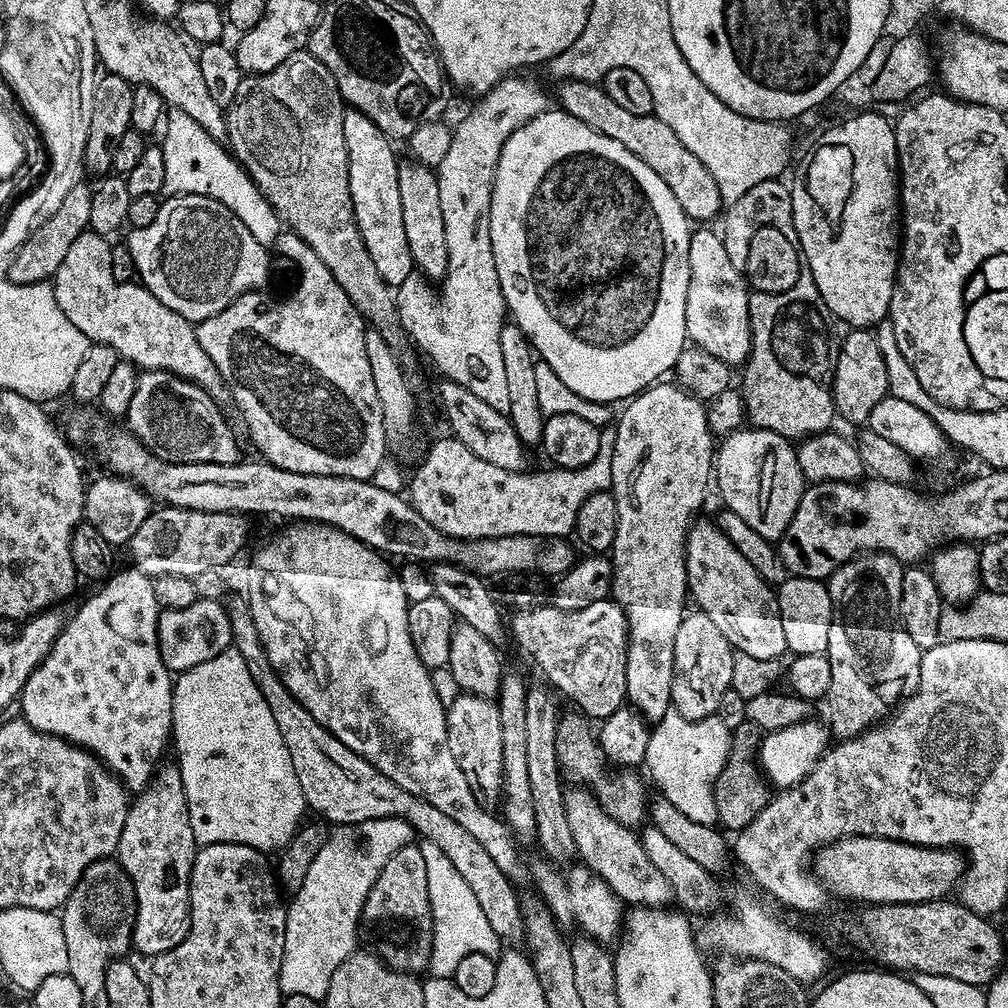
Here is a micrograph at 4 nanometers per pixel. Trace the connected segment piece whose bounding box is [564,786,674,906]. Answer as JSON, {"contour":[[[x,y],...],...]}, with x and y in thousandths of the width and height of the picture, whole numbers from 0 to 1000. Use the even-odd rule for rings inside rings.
{"contour":[[[564,781],[560,788],[562,812],[565,815],[565,827],[569,827],[574,856],[584,861],[588,869],[597,871],[601,879],[623,899],[663,899],[669,888],[665,875],[653,867],[647,852],[639,843],[626,820],[614,817],[595,800],[595,795],[582,781]]]}

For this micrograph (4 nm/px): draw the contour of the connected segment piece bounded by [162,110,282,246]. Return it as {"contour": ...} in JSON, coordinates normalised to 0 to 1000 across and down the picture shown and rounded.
{"contour":[[[174,109],[166,112],[162,131],[161,146],[165,161],[163,190],[167,194],[196,192],[212,196],[228,207],[242,221],[244,228],[248,228],[248,232],[256,236],[258,242],[273,243],[280,232],[280,219],[273,206],[256,189],[245,171],[231,157],[227,148],[219,140],[211,139],[208,133],[204,133],[204,129],[200,129],[200,125],[196,125],[196,121],[188,117],[188,113]]]}

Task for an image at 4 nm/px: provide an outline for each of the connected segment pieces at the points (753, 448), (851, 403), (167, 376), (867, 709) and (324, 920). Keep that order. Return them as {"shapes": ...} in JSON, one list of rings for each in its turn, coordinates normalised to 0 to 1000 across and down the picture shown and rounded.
{"shapes":[[[[735,424],[713,438],[708,448],[708,484],[718,495],[717,503],[732,510],[756,534],[770,538],[784,522],[796,494],[800,477],[787,438],[764,427]]],[[[845,325],[842,330],[841,334],[836,334],[833,343],[831,359],[825,376],[825,394],[827,395],[829,412],[834,418],[837,416],[841,421],[857,423],[860,422],[863,407],[867,407],[867,403],[871,403],[871,399],[875,399],[875,395],[882,392],[879,359],[875,359],[875,347],[871,347],[868,328],[861,325]]],[[[152,365],[139,369],[137,387],[133,387],[125,420],[132,433],[136,433],[157,455],[166,456],[168,460],[232,460],[239,455],[238,440],[221,407],[214,400],[215,394],[196,384],[191,377],[183,377],[171,369]]],[[[863,548],[850,552],[848,556],[839,557],[819,576],[825,598],[825,616],[819,648],[823,657],[823,685],[816,699],[816,713],[822,727],[834,735],[843,734],[873,718],[890,699],[909,686],[913,676],[915,645],[907,641],[893,612],[897,565],[898,561],[880,548]]],[[[383,812],[368,813],[356,819],[333,819],[324,826],[324,833],[313,848],[309,866],[300,880],[292,885],[290,897],[285,898],[284,938],[278,963],[278,982],[282,988],[303,988],[320,993],[323,982],[327,982],[327,970],[331,962],[343,954],[343,950],[354,943],[353,924],[358,924],[361,896],[375,871],[379,859],[399,843],[399,839],[410,836],[409,820],[401,813]]]]}

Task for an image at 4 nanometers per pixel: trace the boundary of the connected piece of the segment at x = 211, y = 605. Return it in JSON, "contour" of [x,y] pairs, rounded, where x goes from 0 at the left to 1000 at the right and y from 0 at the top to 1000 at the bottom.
{"contour":[[[195,593],[188,601],[181,605],[164,603],[160,606],[157,613],[157,645],[168,667],[172,669],[184,667],[200,657],[208,657],[208,653],[229,643],[228,613],[218,595]]]}

